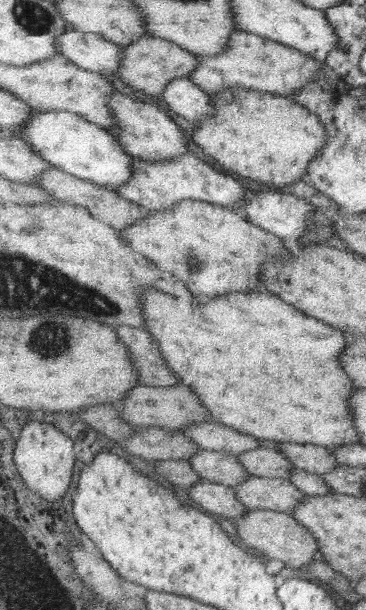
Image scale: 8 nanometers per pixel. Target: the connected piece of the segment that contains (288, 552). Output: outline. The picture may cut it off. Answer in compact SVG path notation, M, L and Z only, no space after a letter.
M249 509L243 518L234 520L238 538L244 548L267 556L269 559L280 560L296 569L306 569L313 560L321 560L321 546L316 537L291 513L275 510Z

